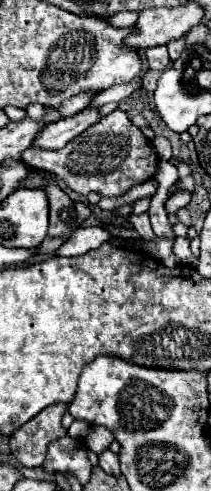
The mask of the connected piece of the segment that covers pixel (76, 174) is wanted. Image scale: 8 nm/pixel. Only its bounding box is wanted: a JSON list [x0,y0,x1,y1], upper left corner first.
[21,110,159,196]

